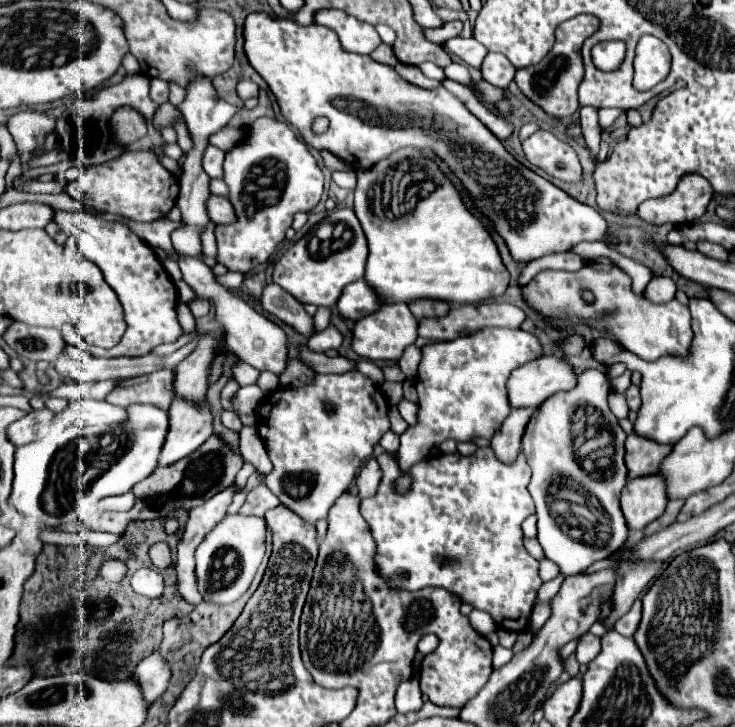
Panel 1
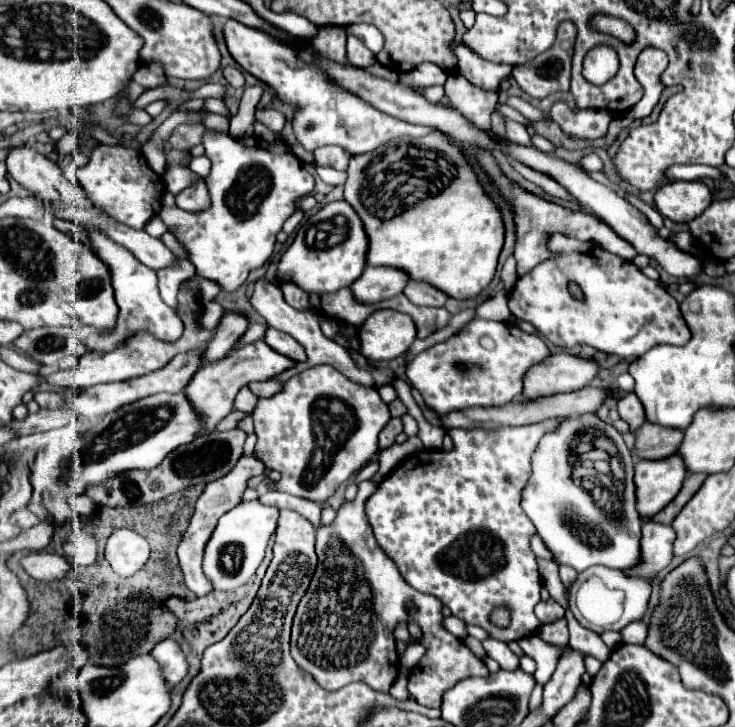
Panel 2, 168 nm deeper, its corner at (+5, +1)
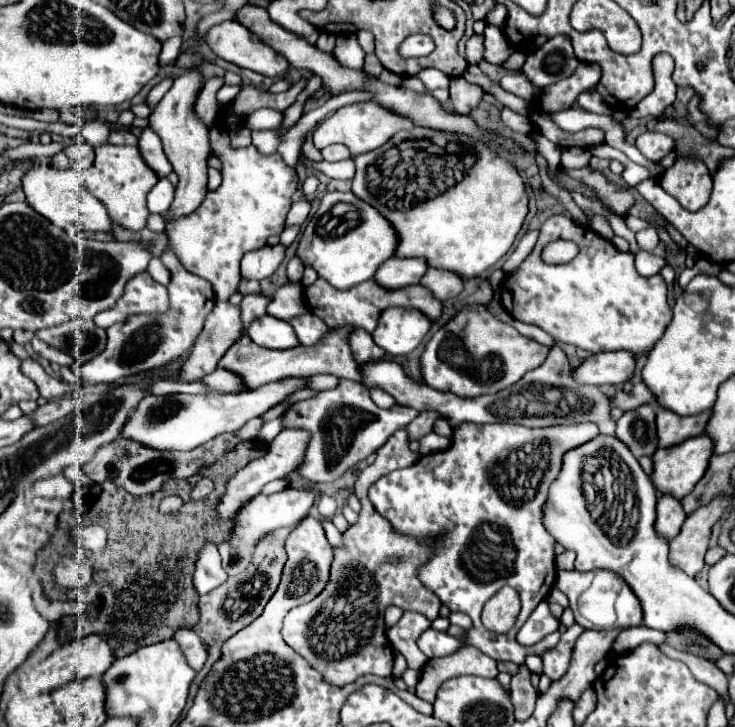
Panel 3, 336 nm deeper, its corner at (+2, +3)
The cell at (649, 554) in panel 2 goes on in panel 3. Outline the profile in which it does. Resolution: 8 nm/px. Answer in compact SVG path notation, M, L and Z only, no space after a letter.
M661 495L657 501L657 519L655 519L655 531L659 537L671 541L677 537L683 521L685 521L685 511L681 509L681 503L669 495Z

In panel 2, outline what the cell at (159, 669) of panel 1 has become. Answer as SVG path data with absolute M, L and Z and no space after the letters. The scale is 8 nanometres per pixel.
M162 639L154 649L154 659L158 659L158 663L162 663L162 671L166 675L166 681L170 683L170 687L178 685L186 673L188 673L188 661L182 653L182 647L172 639Z

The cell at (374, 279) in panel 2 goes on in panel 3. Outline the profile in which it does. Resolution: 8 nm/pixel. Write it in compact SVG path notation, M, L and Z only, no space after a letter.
M389 257L379 265L379 269L373 275L373 281L377 285L395 291L401 287L409 287L421 281L421 275L427 271L425 261L421 259L399 259L399 257Z

